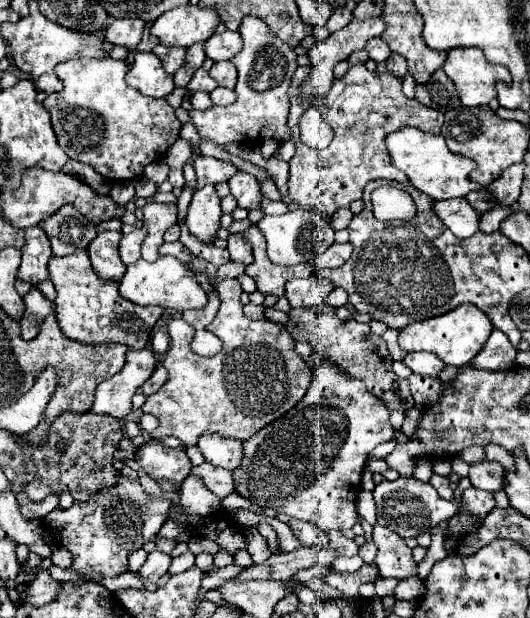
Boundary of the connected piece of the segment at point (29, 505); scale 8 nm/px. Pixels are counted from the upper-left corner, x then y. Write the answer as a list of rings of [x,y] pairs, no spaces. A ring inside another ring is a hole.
[[[24,492],[16,494],[16,498],[18,498],[18,502],[20,502],[20,512],[24,512],[26,518],[36,518],[36,520],[44,518],[44,514],[52,512],[52,510],[58,506],[58,496],[56,496],[54,492],[50,492],[50,494],[48,494],[44,500],[40,500],[40,502],[30,500]]]

